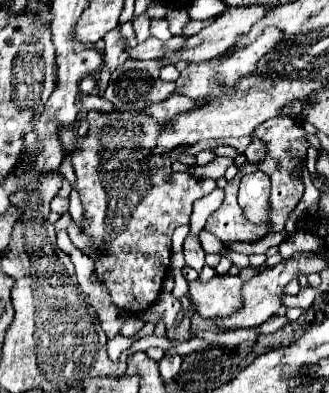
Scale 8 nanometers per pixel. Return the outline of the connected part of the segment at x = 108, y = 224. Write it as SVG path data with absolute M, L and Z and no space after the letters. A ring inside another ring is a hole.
M88 112L90 132L78 136L76 126L62 126L58 138L64 146L64 154L72 158L76 174L76 192L82 198L86 210L84 234L92 236L98 248L108 252L106 258L96 260L96 274L106 282L112 300L118 308L138 314L148 308L162 290L162 280L170 266L170 240L174 228L188 224L192 214L192 202L210 194L216 188L216 180L194 176L190 172L174 172L170 154L154 154L154 144L162 132L162 126L146 112Z

